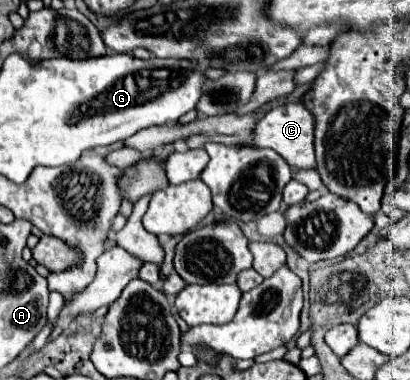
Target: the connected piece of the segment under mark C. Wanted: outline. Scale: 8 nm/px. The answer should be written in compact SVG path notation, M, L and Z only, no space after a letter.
M290 103L286 107L272 109L258 121L254 129L254 145L274 149L292 169L316 169L314 115L302 103Z

